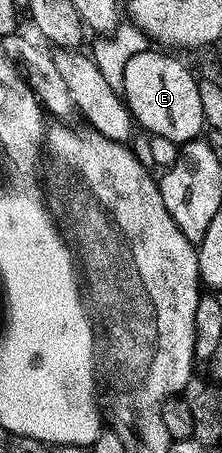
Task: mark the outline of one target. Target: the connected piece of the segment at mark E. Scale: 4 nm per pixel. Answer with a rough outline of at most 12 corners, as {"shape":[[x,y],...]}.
{"shape":[[172,55],[130,57],[122,98],[149,136],[205,130],[197,76]]}

